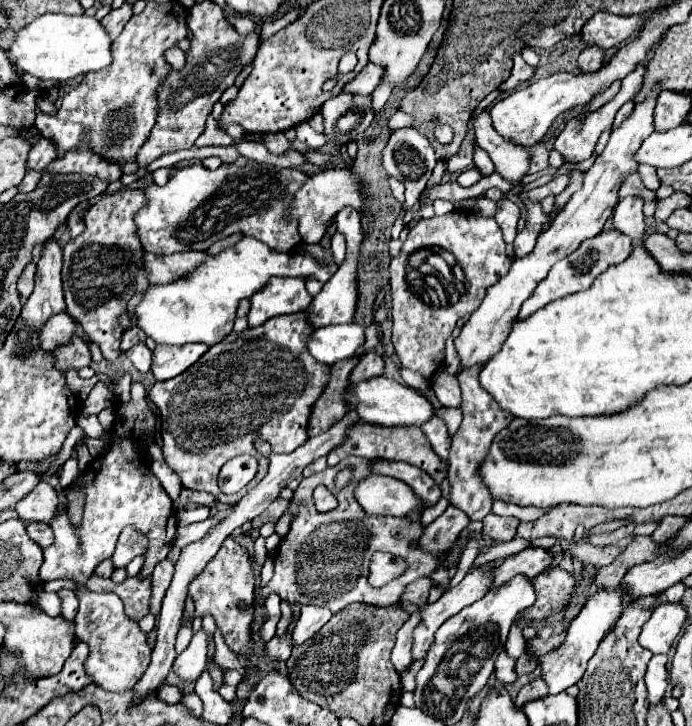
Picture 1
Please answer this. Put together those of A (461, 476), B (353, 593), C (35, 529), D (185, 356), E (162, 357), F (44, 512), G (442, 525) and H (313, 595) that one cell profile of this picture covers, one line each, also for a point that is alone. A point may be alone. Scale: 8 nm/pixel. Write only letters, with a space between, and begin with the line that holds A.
A
B H
C
D E
F
G

